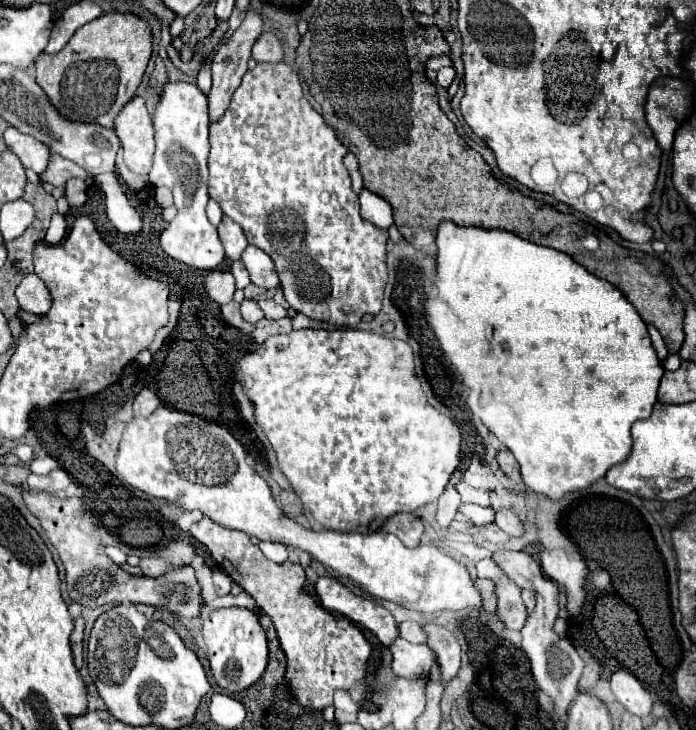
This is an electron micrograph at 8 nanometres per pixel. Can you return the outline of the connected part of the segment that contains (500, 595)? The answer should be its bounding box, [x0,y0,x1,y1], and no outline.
[477,557,527,631]

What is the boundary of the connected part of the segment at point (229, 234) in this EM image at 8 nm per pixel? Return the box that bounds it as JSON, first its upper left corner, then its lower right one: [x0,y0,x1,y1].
[219,217,249,261]

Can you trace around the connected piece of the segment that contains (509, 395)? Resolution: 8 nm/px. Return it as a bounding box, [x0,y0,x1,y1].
[425,223,665,501]

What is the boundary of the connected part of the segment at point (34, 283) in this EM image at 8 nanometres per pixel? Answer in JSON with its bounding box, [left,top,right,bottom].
[15,273,51,315]

